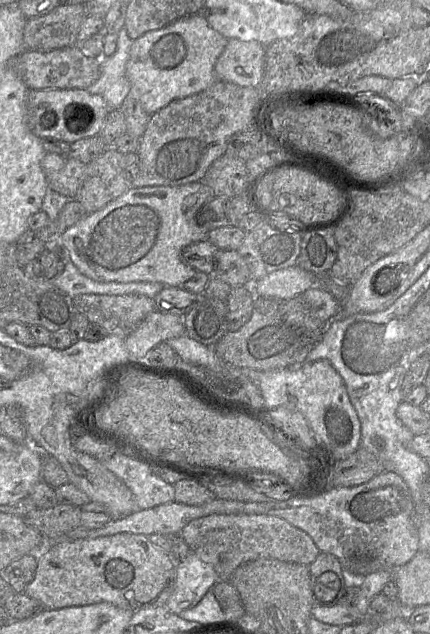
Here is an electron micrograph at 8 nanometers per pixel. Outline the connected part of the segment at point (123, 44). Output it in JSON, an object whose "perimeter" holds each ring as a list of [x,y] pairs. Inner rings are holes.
{"perimeter":[[[123,27],[118,32],[116,51],[110,57],[100,57],[101,74],[88,90],[92,94],[104,98],[109,110],[120,109],[131,91],[130,82],[126,76],[126,65],[132,40]]]}

